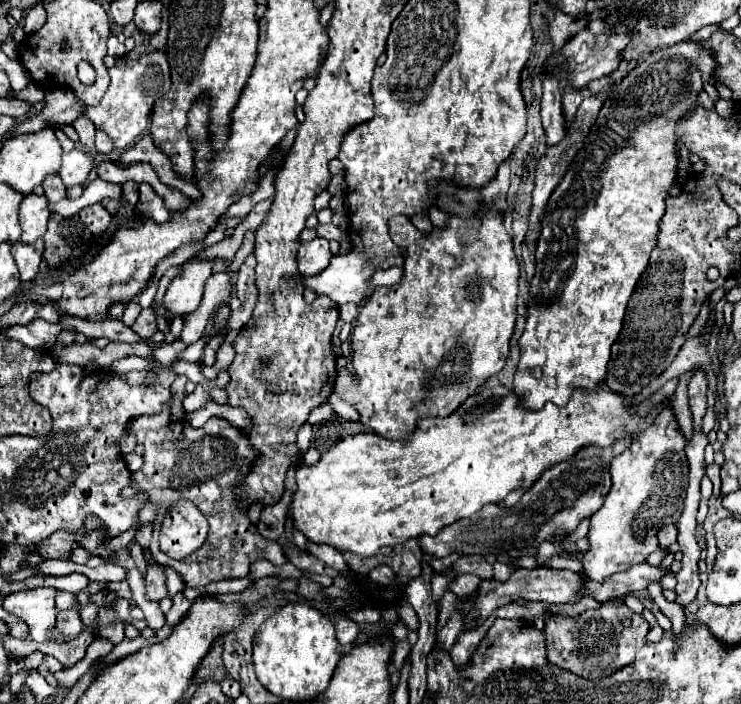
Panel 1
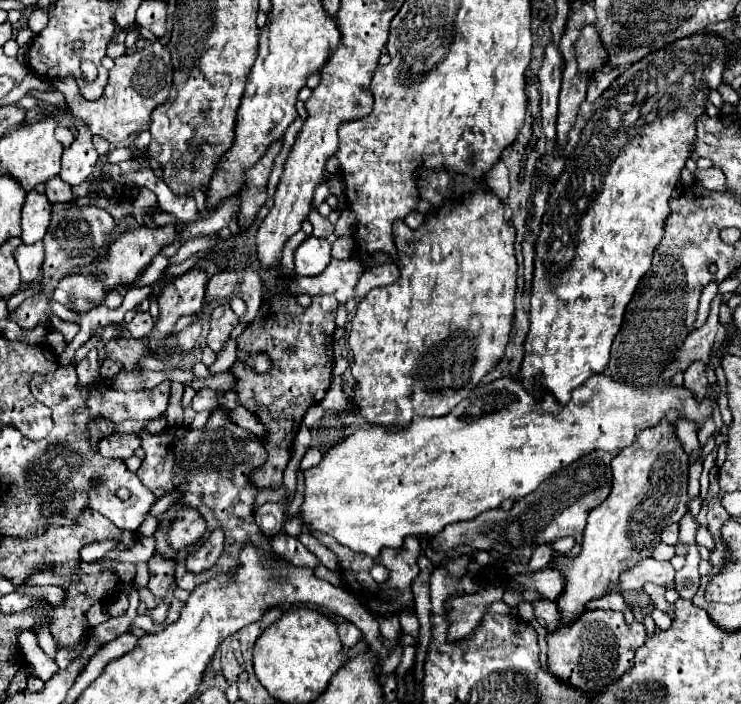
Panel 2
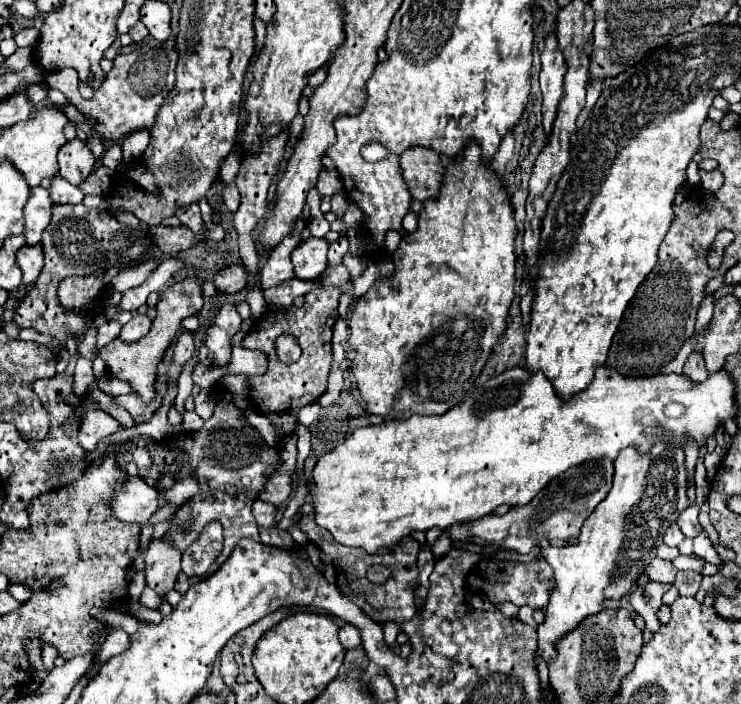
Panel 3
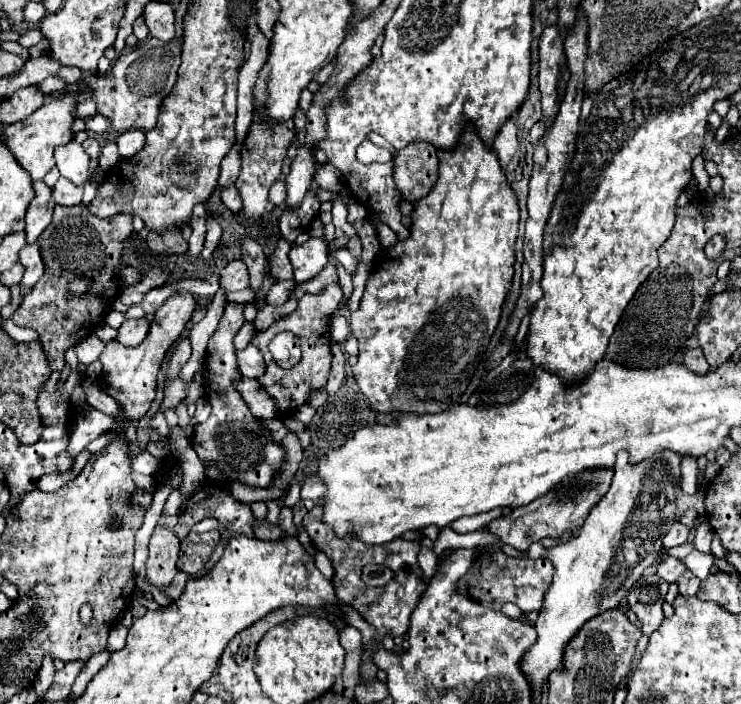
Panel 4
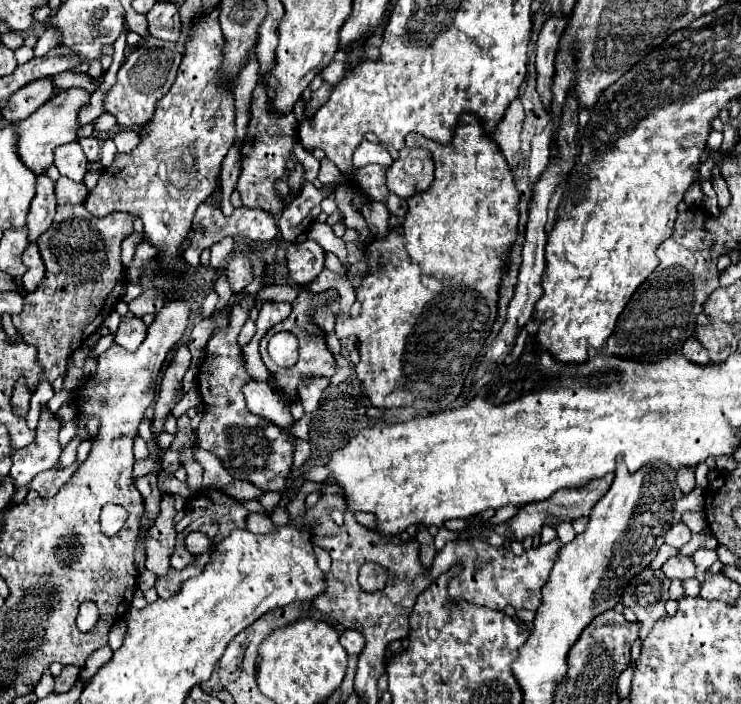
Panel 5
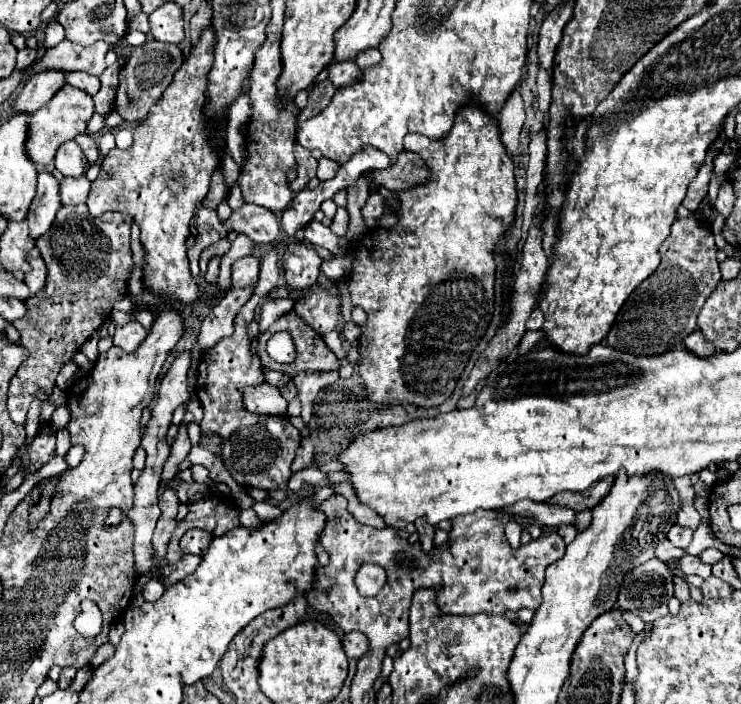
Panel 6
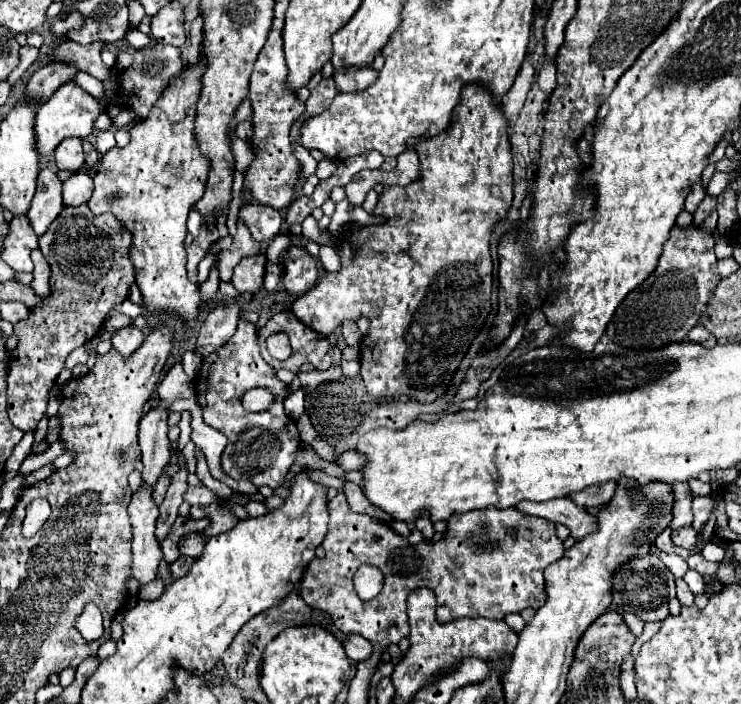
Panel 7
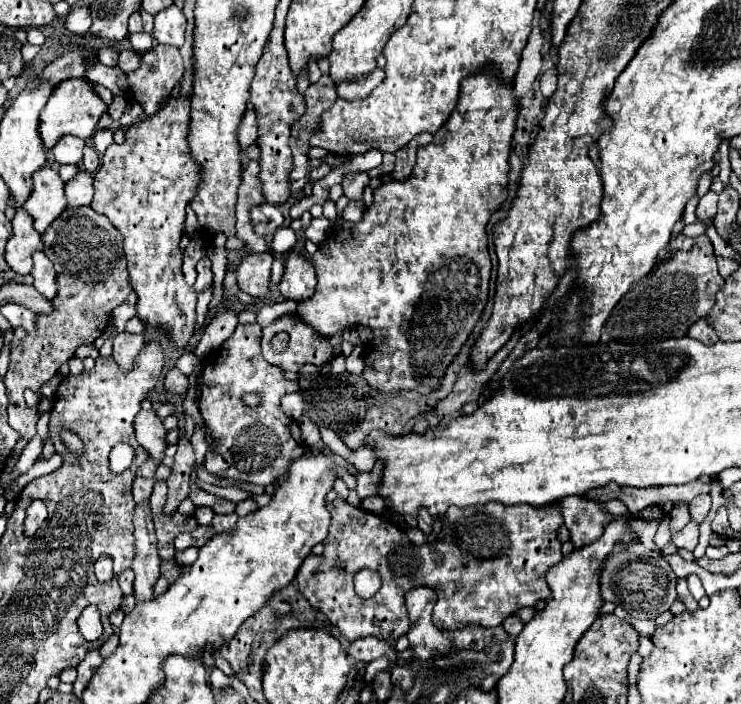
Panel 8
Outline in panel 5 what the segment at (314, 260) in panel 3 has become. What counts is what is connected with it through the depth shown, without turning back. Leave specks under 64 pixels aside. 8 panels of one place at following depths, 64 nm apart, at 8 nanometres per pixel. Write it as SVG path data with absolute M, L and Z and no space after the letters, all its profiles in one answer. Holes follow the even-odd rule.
M314 240L290 244L286 250L286 266L290 280L298 286L310 284L322 272L324 256L326 256L324 248Z

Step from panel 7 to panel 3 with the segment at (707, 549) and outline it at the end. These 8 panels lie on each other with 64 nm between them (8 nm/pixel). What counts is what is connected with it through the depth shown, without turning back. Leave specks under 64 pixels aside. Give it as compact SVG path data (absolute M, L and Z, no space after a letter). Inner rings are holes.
M692 554L692 556L678 556L678 558L672 560L672 564L674 564L678 570L696 570L696 572L702 572L704 560Z

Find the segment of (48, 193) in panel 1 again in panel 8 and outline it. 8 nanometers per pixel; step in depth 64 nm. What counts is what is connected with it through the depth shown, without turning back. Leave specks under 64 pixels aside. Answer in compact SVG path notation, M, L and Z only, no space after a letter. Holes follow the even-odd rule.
M80 170L70 182L64 184L64 192L66 192L66 202L68 202L68 206L72 206L72 208L90 204L92 194L94 194L92 174Z

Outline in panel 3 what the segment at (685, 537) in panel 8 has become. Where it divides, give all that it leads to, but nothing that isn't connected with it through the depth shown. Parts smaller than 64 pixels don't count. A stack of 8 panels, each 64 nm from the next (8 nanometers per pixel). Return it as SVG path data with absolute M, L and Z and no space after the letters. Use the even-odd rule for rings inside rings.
M672 522L672 524L668 526L668 530L664 532L664 544L666 544L666 546L678 546L682 540L684 540L684 534L680 532L678 524Z

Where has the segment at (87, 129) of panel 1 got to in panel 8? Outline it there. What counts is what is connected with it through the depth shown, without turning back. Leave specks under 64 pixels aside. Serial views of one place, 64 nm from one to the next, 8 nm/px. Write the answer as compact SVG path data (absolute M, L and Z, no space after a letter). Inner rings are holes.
M64 136L54 148L52 154L56 158L58 164L72 164L78 166L82 162L82 148L84 148L84 140L76 138L76 136Z

